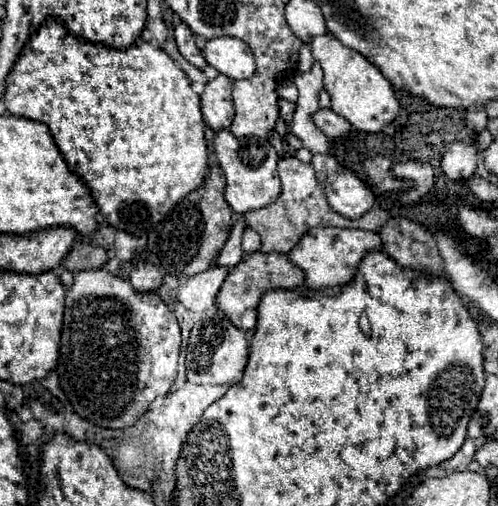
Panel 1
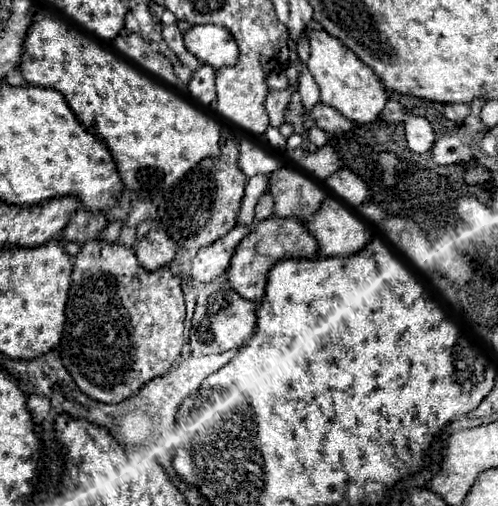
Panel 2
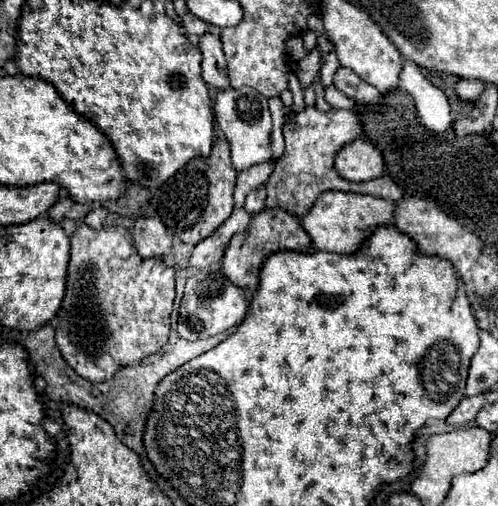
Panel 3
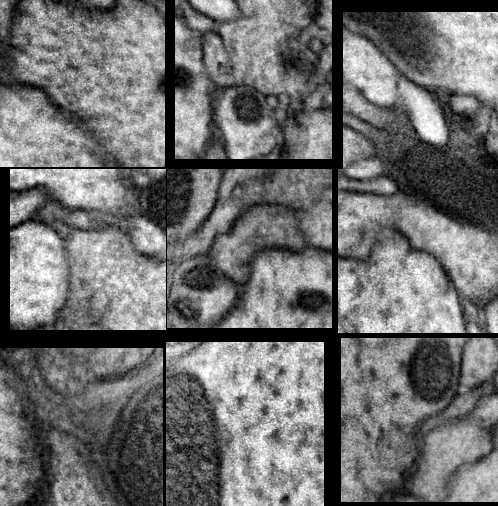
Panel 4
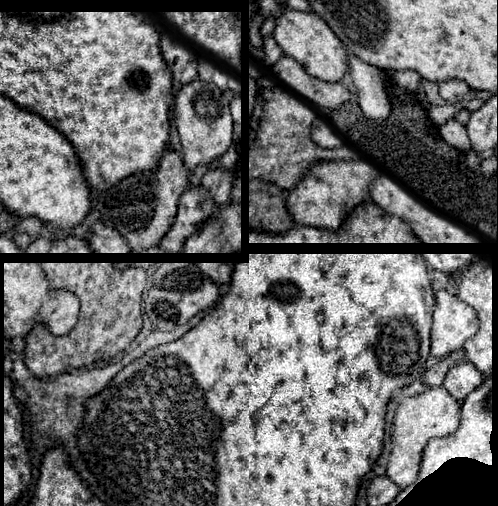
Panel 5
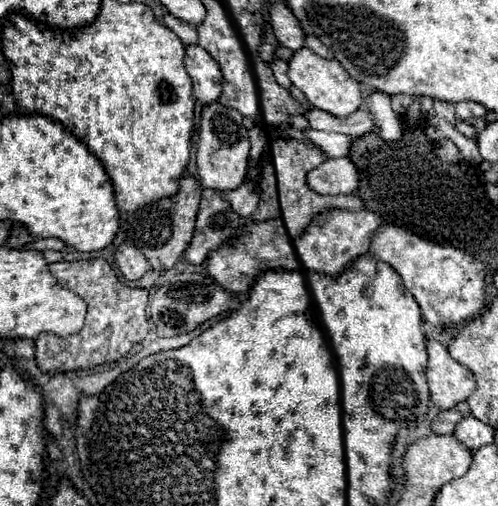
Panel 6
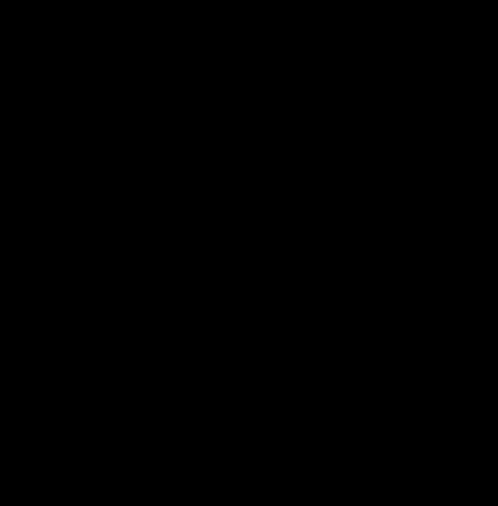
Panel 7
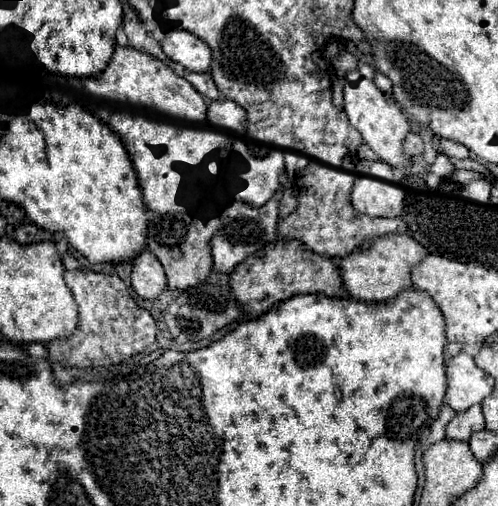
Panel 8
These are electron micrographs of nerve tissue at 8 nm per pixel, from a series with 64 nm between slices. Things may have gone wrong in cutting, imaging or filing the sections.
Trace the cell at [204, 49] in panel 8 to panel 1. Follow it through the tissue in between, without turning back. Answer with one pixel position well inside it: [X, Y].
[229, 56]

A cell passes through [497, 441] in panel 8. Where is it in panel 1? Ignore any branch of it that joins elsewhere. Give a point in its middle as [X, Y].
[495, 453]

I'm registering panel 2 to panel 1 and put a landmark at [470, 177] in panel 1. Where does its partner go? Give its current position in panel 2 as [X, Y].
[456, 166]

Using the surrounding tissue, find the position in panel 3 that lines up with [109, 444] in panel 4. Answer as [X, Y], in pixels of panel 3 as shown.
[133, 425]

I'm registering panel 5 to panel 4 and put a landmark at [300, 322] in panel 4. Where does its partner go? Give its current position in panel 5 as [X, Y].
[271, 310]

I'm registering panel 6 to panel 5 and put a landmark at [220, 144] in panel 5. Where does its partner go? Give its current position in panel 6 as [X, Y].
[232, 166]

